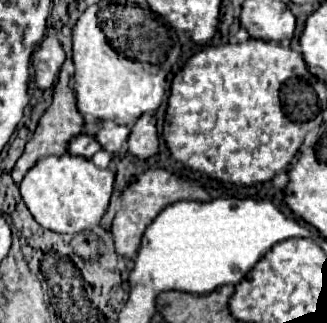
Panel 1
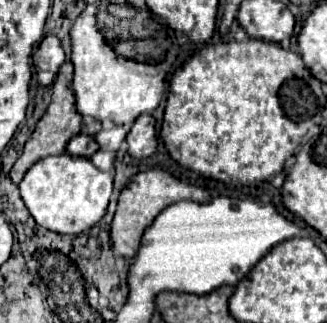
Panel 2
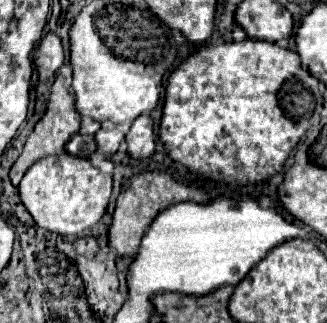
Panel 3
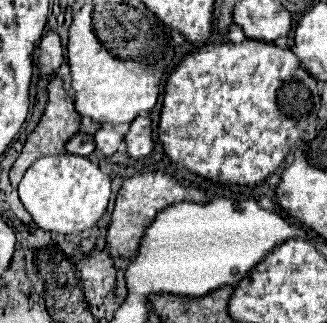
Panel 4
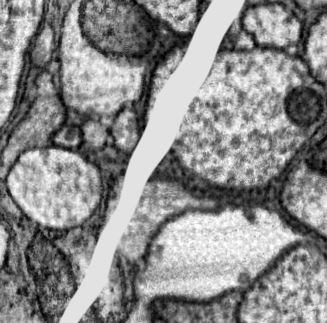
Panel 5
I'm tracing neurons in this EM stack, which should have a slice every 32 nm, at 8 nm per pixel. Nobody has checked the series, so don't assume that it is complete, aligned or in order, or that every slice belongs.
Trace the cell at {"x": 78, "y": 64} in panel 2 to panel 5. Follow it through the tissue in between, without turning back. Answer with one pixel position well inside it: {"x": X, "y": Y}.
{"x": 92, "y": 82}

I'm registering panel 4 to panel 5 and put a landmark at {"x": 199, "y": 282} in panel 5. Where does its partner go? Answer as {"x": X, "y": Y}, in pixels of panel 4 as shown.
{"x": 191, "y": 277}

